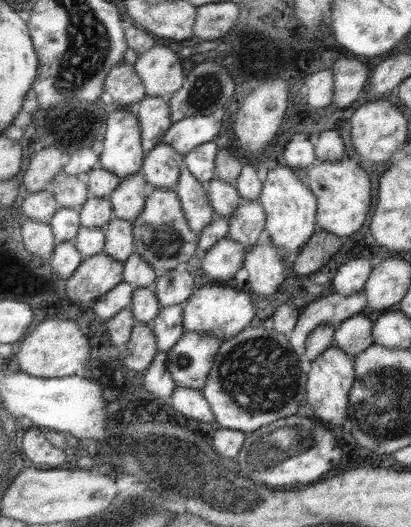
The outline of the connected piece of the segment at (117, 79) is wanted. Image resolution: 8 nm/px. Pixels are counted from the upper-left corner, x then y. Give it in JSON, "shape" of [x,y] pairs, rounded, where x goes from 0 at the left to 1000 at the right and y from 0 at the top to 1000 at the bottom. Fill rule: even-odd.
{"shape":[[[302,114],[287,118],[258,142],[253,173],[302,205],[326,194],[341,194],[358,180],[326,125]]]}

